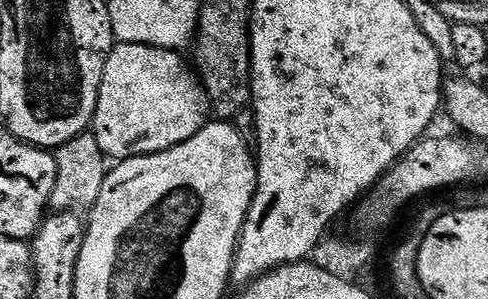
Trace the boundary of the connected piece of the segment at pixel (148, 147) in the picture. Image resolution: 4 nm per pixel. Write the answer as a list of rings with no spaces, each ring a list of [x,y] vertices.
[[[115,48],[108,54],[93,123],[93,137],[104,159],[142,160],[152,154],[163,154],[197,136],[203,129],[205,95],[199,79],[188,67],[187,71],[171,58],[174,57],[150,48]]]

